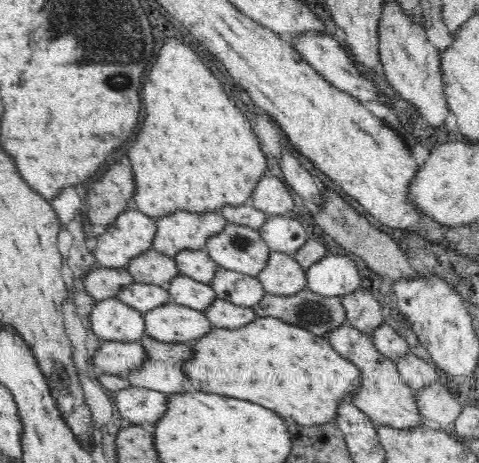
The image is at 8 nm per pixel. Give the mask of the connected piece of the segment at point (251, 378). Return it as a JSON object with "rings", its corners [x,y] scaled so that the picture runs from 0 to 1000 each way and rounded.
{"rings":[[[534,685],[495,711],[443,706],[397,745],[403,752],[401,773],[382,786],[397,840],[543,873],[585,898],[610,903],[626,920],[697,914],[706,875],[718,864],[733,864],[752,829],[752,797],[710,769],[681,730],[576,685]]]}

